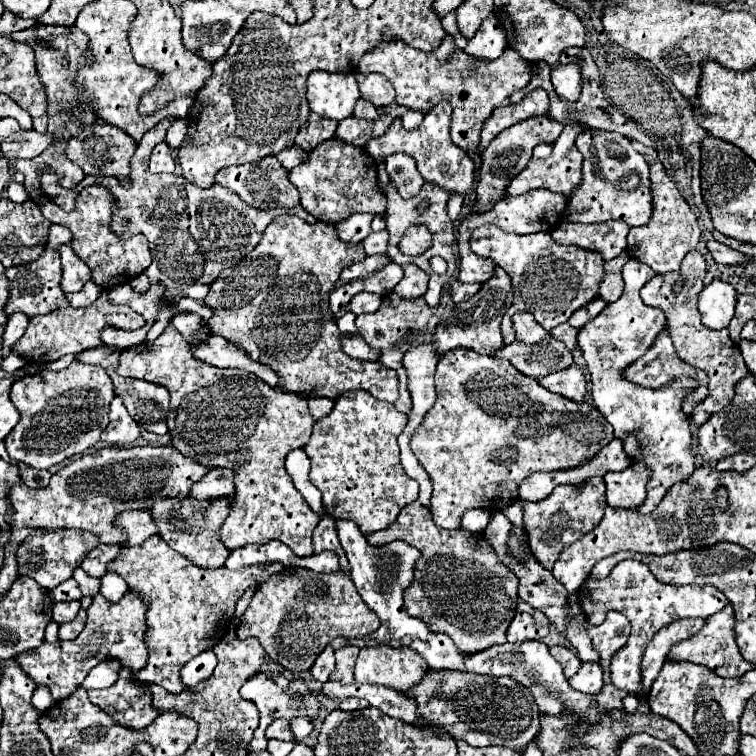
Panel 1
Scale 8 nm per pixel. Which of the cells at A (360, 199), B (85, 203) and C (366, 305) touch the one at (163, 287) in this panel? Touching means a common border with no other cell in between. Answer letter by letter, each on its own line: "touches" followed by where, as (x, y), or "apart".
A: touches (309, 212)
B: touches (117, 233)
C: apart

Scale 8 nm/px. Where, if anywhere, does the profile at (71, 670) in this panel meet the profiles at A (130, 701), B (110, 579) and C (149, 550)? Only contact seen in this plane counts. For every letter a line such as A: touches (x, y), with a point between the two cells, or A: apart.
A: touches (128, 668)
B: touches (110, 601)
C: touches (145, 625)

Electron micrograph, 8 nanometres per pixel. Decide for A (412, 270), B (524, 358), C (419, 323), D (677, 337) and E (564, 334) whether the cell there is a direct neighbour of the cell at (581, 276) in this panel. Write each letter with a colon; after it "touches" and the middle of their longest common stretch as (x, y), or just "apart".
A: apart
B: touches (532, 316)
C: touches (509, 306)
D: apart
E: touches (558, 325)

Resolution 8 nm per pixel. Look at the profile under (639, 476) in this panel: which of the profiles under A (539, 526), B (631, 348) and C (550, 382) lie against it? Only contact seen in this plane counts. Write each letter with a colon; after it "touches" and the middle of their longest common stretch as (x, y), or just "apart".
A: touches (605, 490)
B: touches (646, 481)
C: apart

